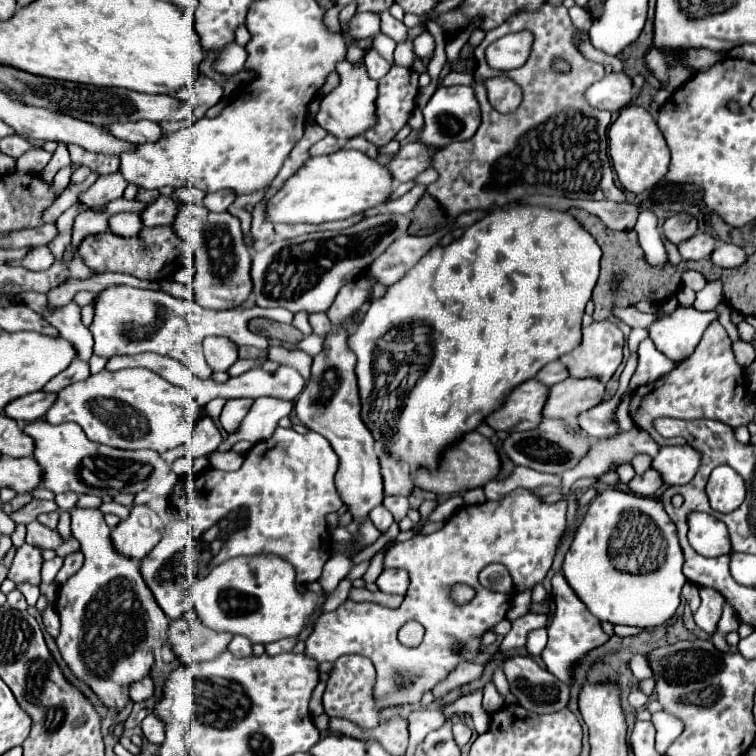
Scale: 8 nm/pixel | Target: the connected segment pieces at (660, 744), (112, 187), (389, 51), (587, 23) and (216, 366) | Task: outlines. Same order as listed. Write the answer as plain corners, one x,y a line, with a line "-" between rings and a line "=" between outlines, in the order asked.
665,711
653,713
651,721
655,723
657,729
657,751
663,753
683,733
683,721
675,719
671,713
=
121,173
103,175
79,199
89,207
99,207
113,199
119,199
123,195
125,187
127,187
127,181
123,181
=
377,33
375,37
373,37
373,47
389,61
389,63
393,63
393,51
395,51
395,41
391,39
391,37
387,37
385,33
=
573,6
569,9
569,15
577,29
582,31
588,31
590,29
593,19
583,8
=
205,337
203,351
213,371
225,371
237,361
237,345
227,337

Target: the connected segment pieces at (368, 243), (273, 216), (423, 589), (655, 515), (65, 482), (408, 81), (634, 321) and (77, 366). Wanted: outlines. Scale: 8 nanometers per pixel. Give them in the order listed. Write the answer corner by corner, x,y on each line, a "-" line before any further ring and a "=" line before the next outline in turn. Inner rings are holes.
381,211
375,217
367,217
343,231
321,231
269,243
255,253
251,263
255,305
285,307
293,313
327,311
345,281
353,281
363,273
395,239
407,233
409,225
409,215
-
337,237
341,241
337,241
=
345,149
323,157
311,157
267,203
267,219
273,223
323,223
347,219
351,215
363,213
371,207
381,207
403,193
411,191
415,181
407,181
395,187
393,177
385,165
367,157
361,151
=
521,487
499,501
461,507
445,521
443,529
431,535
415,535
385,553
383,569
405,569
411,579
399,609
347,599
336,610
319,616
307,639
305,653
319,663
349,653
371,657
377,669
375,699
379,707
419,703
423,691
433,689
461,661
471,661
479,653
481,635
505,619
515,593
531,591
535,581
545,579
553,563
555,545
565,531
565,513
567,499
545,503
539,495
-
489,563
501,563
511,569
515,587
511,593
493,593
481,587
477,575
-
457,583
475,589
475,597
465,605
457,605
451,599
451,587
-
411,619
425,627
425,637
419,647
405,647
397,641
399,627
=
607,487
589,503
583,523
579,525
565,555
563,577
599,621
645,629
665,623
679,607
681,587
687,581
681,567
683,551
679,547
677,529
675,523
667,517
663,503
655,497
639,497
617,487
=
47,421
25,423
23,431
35,439
35,459
45,471
43,487
53,493
73,491
77,495
99,495
115,497
119,493
139,493
149,487
149,483
165,477
171,471
171,465
161,459
157,451
147,449
115,449
109,445
93,443
75,423
51,425
=
391,67
390,71
379,81
377,97
377,117
379,125
365,133
375,145
387,145
395,135
407,125
415,109
415,97
419,93
419,73
413,68
=
613,307
613,315
629,327
649,327
651,321
655,321
653,313
641,313
633,307
=
77,359
77,361
73,361
63,373
59,373
57,377
53,377
53,379
43,387
43,391
57,393
57,391
65,389
67,385
71,385
71,383
75,383
75,381
83,381
83,379
87,379
89,375
91,375
89,365
87,365
85,361
81,361
81,359

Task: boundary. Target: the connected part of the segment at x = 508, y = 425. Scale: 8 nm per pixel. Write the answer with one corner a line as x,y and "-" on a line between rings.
531,379
513,389
507,403
495,411
487,423
497,431
531,431
543,421
543,405
547,401
547,385

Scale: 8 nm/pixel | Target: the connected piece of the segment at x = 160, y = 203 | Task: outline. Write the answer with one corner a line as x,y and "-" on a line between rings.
159,197
157,201
153,201
143,213
141,213
141,221
145,227
155,227
155,225
171,225
175,213
177,213
179,203
169,199
169,197

